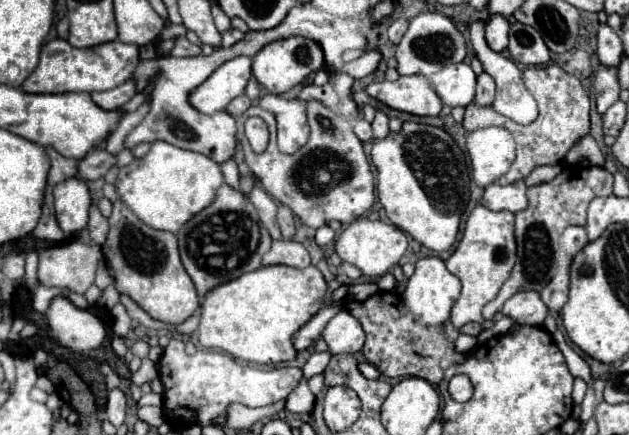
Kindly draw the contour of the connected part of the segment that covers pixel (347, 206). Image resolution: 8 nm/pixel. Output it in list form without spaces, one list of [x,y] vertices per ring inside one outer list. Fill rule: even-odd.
[[[312,100],[308,102],[308,122],[310,122],[310,138],[304,148],[300,148],[296,154],[282,154],[278,152],[278,146],[274,142],[276,134],[276,122],[274,116],[260,106],[250,106],[242,116],[236,118],[238,126],[238,142],[242,144],[246,164],[260,180],[262,188],[280,200],[282,204],[290,206],[292,212],[302,220],[302,224],[310,228],[320,228],[328,224],[330,220],[338,220],[342,224],[350,224],[352,220],[366,216],[370,208],[374,206],[374,176],[368,164],[368,158],[364,154],[362,142],[352,132],[352,124],[346,122],[346,118],[338,118],[332,114],[326,106]],[[318,114],[326,114],[326,120],[330,122],[330,128],[324,130],[324,126],[318,120]],[[248,116],[260,116],[270,130],[270,142],[268,148],[260,154],[254,154],[250,148],[246,136],[244,136],[244,122]]]

